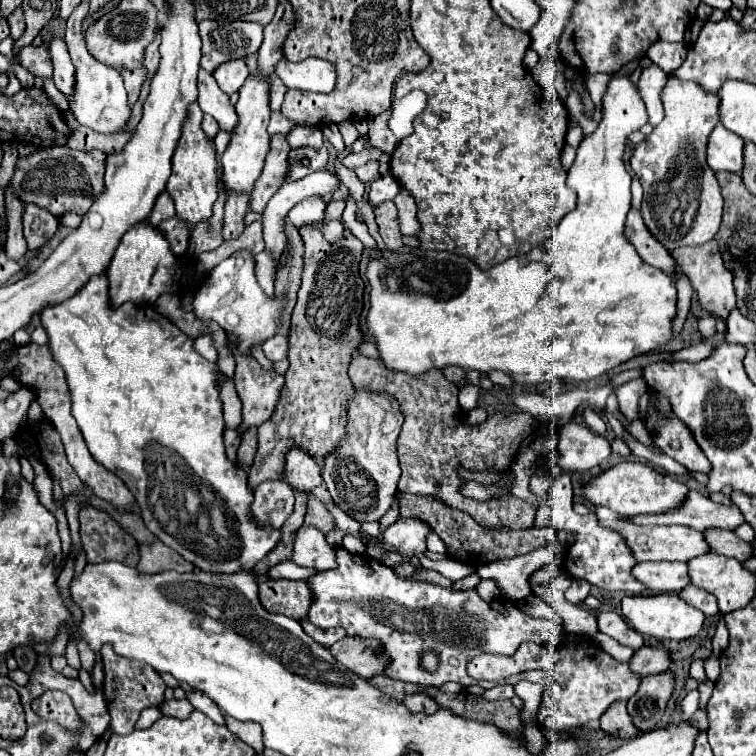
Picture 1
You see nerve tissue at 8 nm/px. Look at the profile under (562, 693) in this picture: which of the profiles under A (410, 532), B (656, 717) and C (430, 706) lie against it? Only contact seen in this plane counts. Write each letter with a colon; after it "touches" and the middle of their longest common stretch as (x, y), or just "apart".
A: apart
B: touches (637, 690)
C: apart

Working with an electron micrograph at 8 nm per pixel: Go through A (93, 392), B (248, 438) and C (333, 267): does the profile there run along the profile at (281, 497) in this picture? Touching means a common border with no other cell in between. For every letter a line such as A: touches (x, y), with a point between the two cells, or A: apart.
A: touches (256, 517)
B: apart
C: touches (267, 480)

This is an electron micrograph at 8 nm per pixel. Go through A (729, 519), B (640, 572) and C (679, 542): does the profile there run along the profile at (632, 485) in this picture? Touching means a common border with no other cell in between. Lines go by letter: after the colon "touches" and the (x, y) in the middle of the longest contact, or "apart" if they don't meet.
A: touches (669, 511)
B: apart
C: touches (614, 511)

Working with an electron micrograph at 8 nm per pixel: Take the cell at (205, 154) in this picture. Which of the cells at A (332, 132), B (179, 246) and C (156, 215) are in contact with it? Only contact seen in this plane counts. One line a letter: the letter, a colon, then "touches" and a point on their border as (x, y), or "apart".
A: apart
B: touches (183, 221)
C: touches (173, 201)

